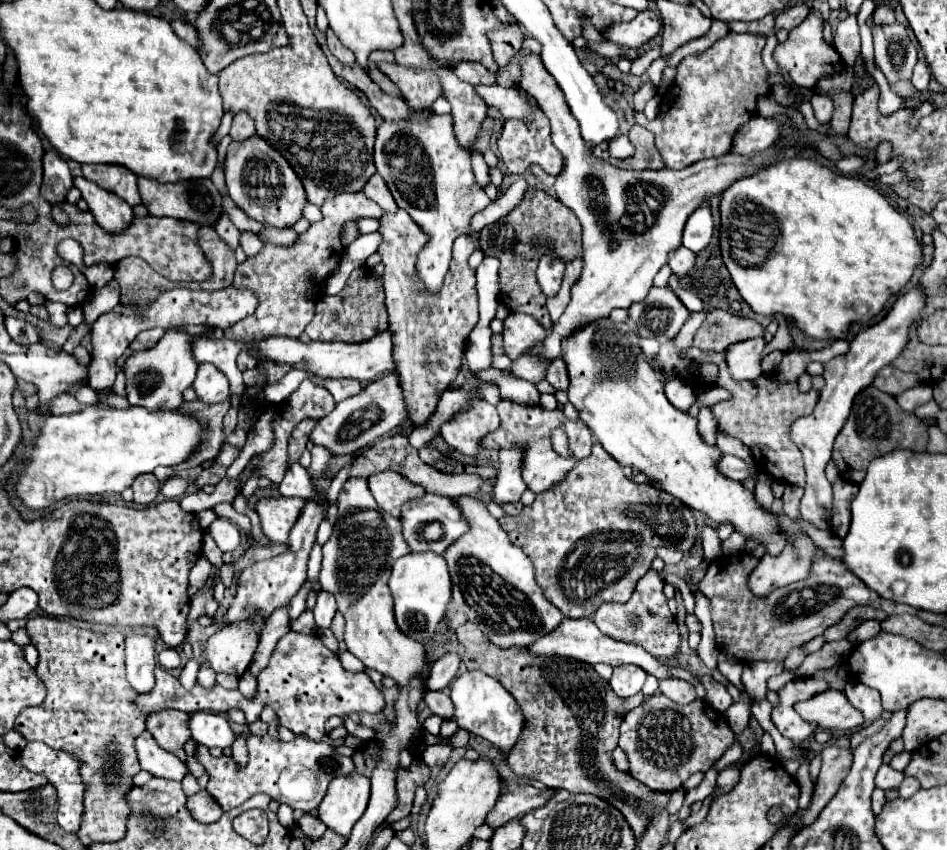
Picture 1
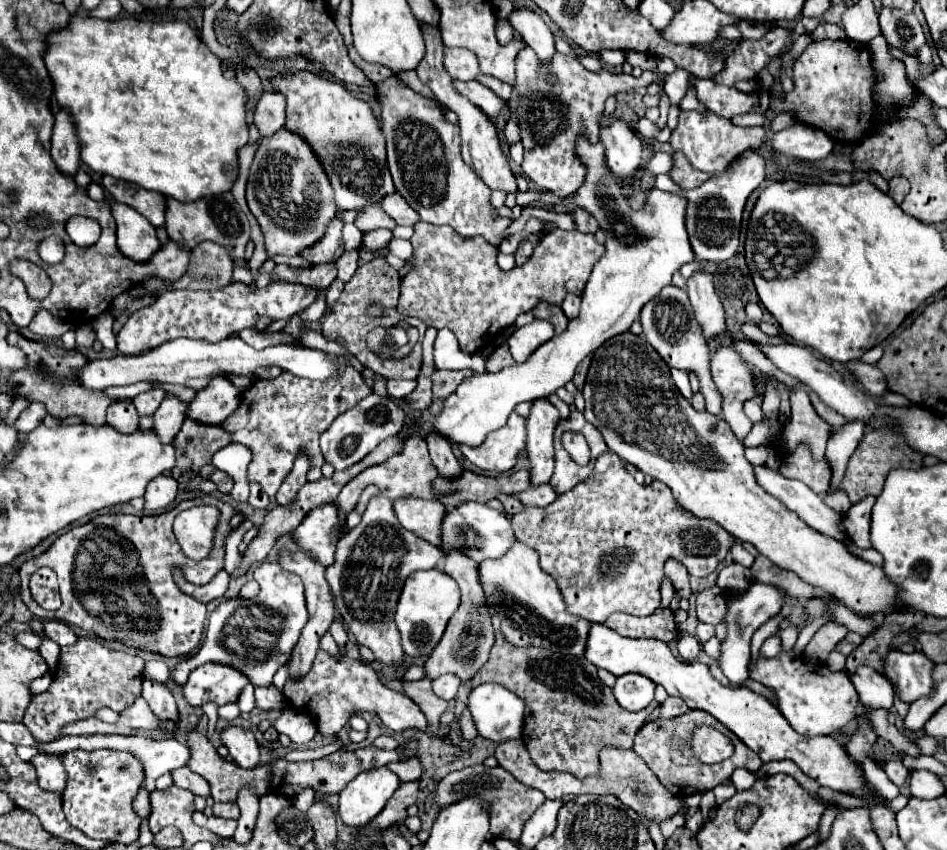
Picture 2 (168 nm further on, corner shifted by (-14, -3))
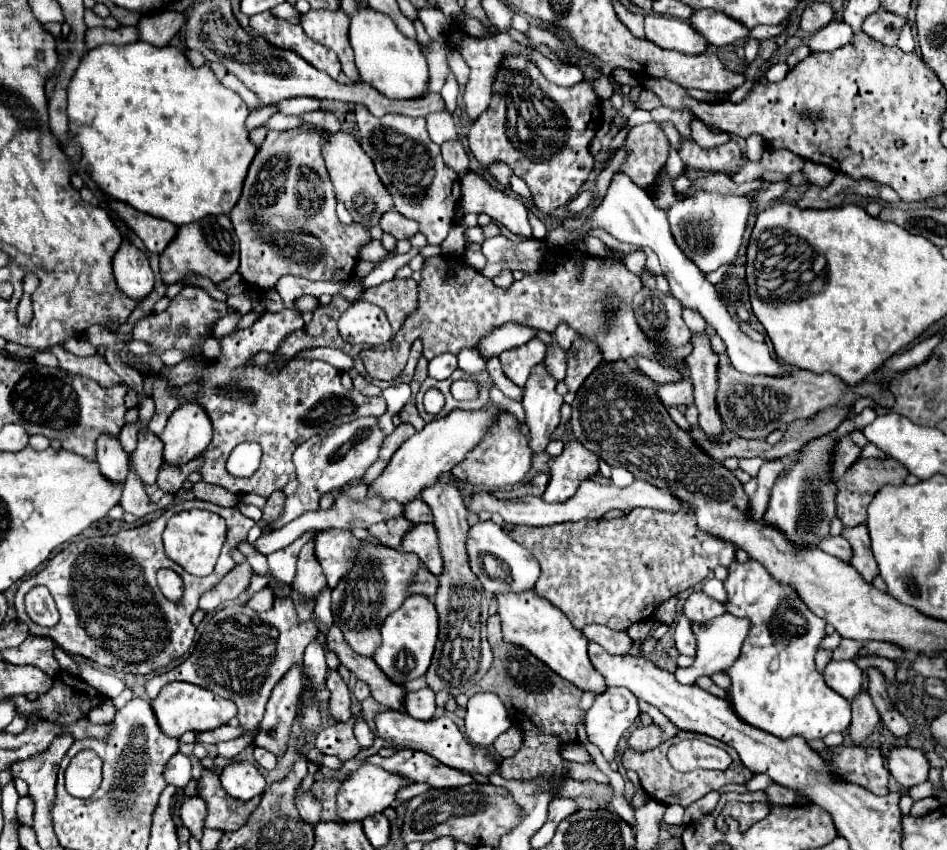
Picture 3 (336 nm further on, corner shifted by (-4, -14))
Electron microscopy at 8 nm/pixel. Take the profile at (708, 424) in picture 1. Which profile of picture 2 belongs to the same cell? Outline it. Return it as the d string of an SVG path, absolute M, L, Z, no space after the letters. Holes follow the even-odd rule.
M668 285L662 289L662 293L644 305L640 313L640 323L644 329L646 341L660 353L660 357L676 369L694 371L700 379L700 393L706 399L706 411L712 415L722 415L722 397L718 393L718 387L714 385L714 379L710 375L710 353L702 335L702 327L694 319L694 309L690 309L690 301L686 293L674 285ZM678 311L678 313L672 313Z

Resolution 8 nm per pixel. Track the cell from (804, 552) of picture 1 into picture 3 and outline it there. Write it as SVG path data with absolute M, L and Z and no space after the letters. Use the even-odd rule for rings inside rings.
M726 612L724 616L714 618L710 622L692 624L692 632L696 636L698 654L696 654L696 660L690 668L676 668L674 670L674 678L680 684L694 684L694 680L698 676L710 676L714 672L724 672L728 668L728 664L734 664L736 656L740 656L740 646L748 634L748 620L738 620L736 616Z

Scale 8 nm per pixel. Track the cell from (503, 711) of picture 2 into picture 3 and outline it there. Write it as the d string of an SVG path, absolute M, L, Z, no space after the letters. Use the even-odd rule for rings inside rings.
M474 694L466 706L466 736L472 744L492 746L510 728L508 710L496 694Z

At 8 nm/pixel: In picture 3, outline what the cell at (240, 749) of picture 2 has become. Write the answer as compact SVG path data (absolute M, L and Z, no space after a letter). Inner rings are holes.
M232 762L220 774L224 790L238 800L252 800L266 790L264 776L250 762Z

